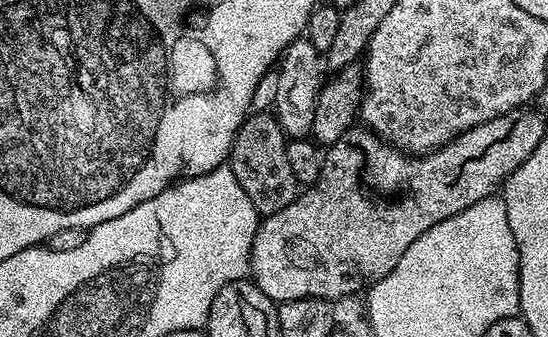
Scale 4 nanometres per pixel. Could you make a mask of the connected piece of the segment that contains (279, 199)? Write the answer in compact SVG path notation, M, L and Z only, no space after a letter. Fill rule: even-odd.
M250 112L233 140L233 150L227 158L228 168L232 169L235 179L239 179L239 187L247 191L247 199L251 199L258 214L268 215L287 207L297 200L299 184L287 159L286 130L281 128L272 112Z

